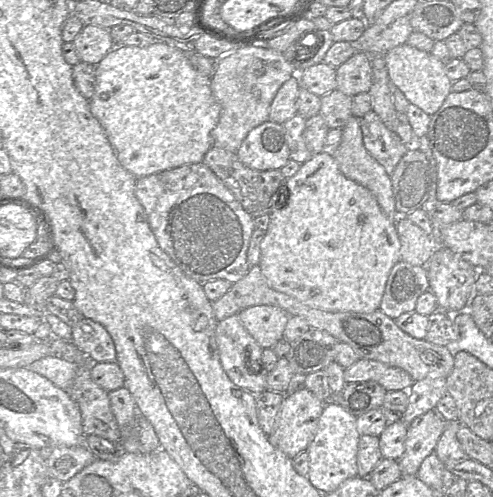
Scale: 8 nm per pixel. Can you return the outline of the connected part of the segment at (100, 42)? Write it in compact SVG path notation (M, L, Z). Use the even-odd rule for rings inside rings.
M94 25L82 28L72 41L81 62L97 65L115 46L109 29Z

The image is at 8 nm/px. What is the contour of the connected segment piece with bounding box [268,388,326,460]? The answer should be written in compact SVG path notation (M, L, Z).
M306 388L285 395L269 442L293 460L313 440L325 404Z

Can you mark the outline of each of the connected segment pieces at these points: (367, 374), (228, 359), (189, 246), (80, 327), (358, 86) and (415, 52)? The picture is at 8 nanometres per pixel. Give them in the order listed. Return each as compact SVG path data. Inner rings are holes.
M359 359L345 368L344 380L346 383L373 381L387 391L408 391L415 382L403 369L367 359Z
M234 314L218 322L216 327L216 342L220 363L234 384L252 394L259 394L267 389L267 375L269 372L266 372L262 366L263 348L245 329L238 314Z
M200 162L182 165L137 178L135 195L147 215L148 223L160 248L188 277L200 284L214 279L223 279L234 284L248 273L250 266L247 252L255 229L254 219L205 164Z
M84 317L72 327L72 342L90 363L116 361L112 337L101 324L91 319Z
M356 51L352 57L336 68L336 89L350 97L368 92L373 83L373 75L370 55Z
M407 43L385 53L384 59L391 84L400 89L407 100L428 115L433 115L442 106L451 92L453 82L445 73L445 63L430 52L419 50Z

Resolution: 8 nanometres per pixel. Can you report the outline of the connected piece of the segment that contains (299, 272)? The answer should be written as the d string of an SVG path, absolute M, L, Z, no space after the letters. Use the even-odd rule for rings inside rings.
M320 152L301 164L298 172L286 179L284 192L275 203L278 190L273 194L273 210L270 212L270 223L261 242L261 256L259 266L268 285L274 290L290 295L303 304L329 312L357 312L371 313L379 309L384 294L387 279L392 267L400 258L400 241L396 228L396 222L389 219L379 207L374 195L364 186L345 177L339 170L337 161L333 155Z

